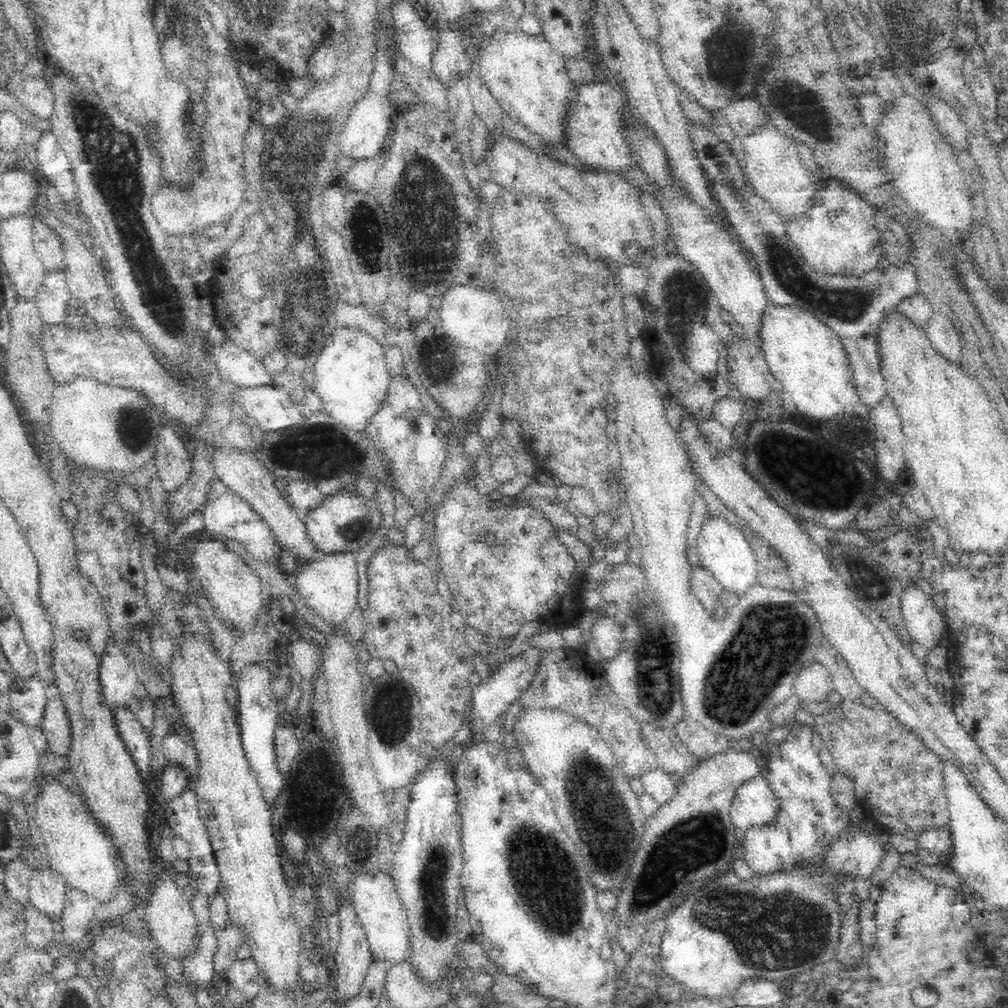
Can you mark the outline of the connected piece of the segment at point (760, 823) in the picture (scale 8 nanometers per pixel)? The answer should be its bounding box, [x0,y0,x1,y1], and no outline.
[732,777,782,832]

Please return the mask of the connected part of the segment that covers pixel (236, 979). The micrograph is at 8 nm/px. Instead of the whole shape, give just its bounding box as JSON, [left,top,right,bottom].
[225,959,264,1001]

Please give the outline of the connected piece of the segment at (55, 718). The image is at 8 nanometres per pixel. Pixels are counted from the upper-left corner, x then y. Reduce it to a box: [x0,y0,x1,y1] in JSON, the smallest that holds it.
[42,686,73,756]

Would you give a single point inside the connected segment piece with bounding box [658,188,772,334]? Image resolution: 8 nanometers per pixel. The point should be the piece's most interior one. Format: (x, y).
(743, 299)

